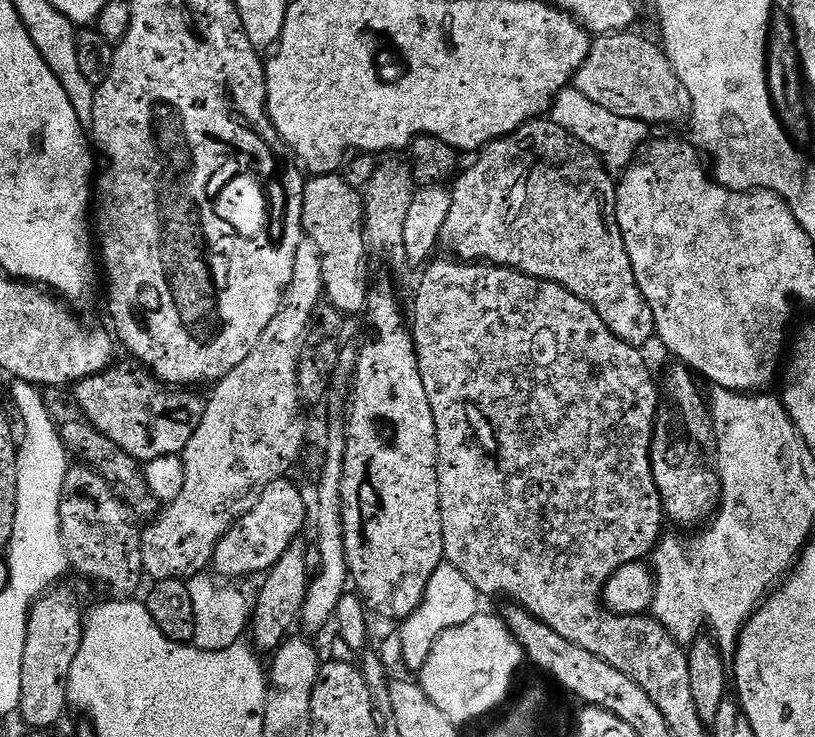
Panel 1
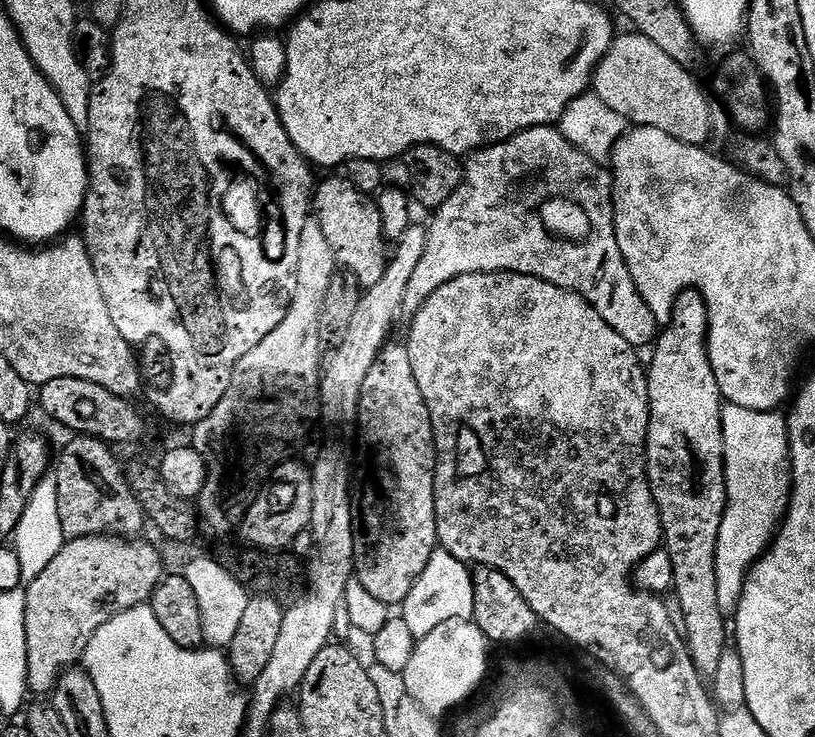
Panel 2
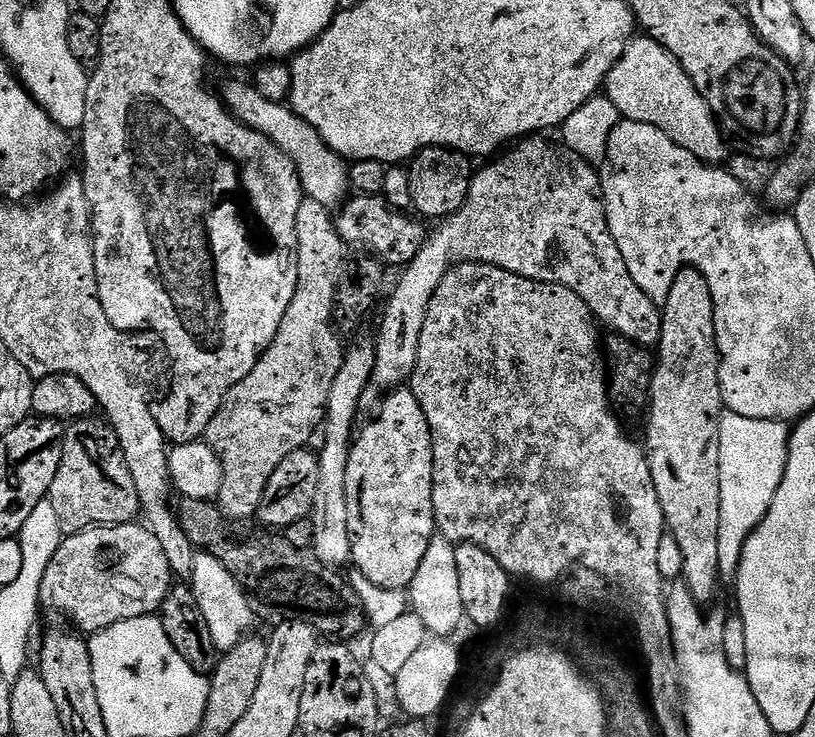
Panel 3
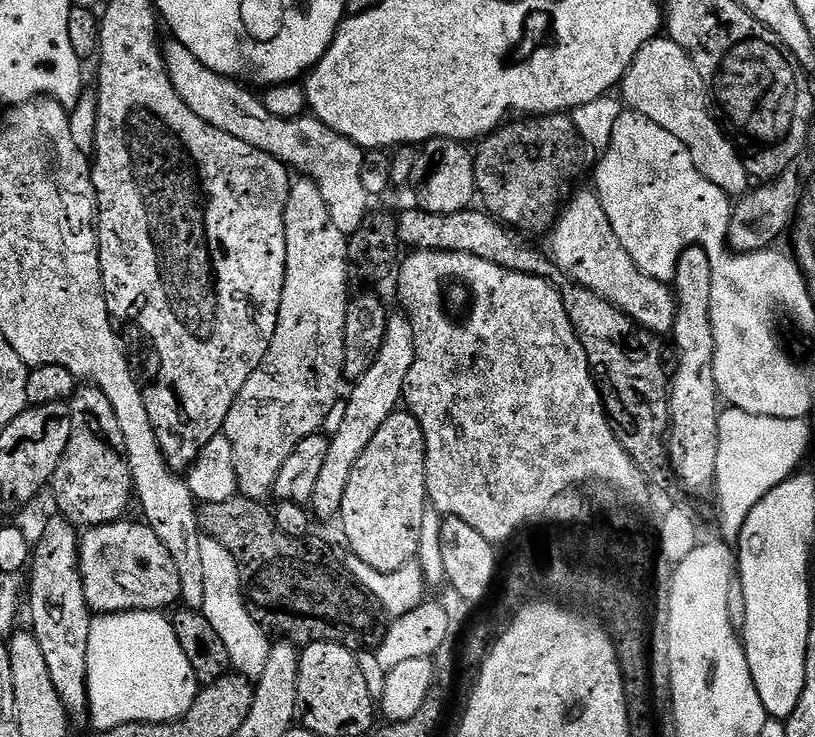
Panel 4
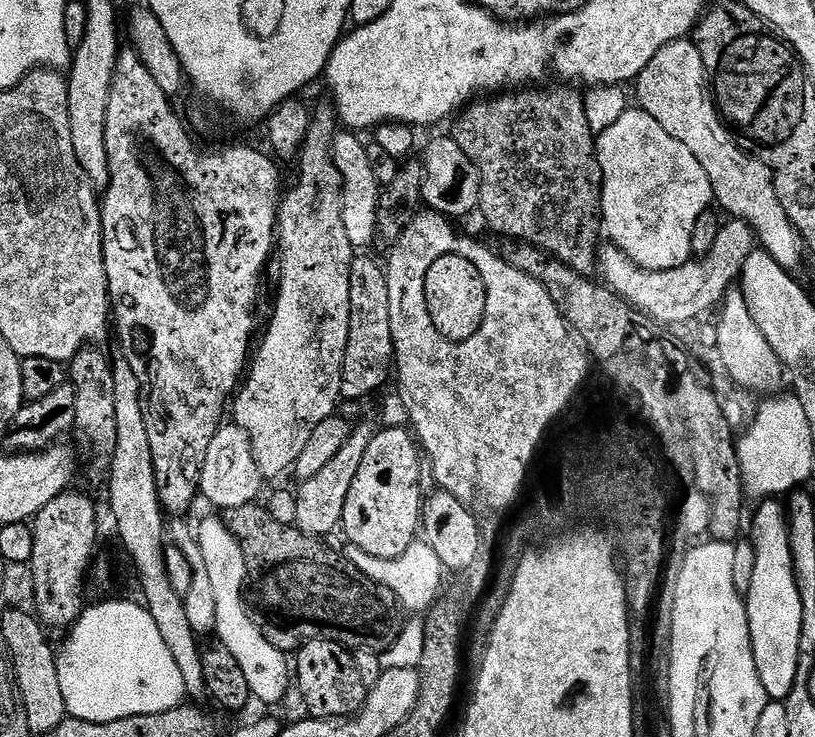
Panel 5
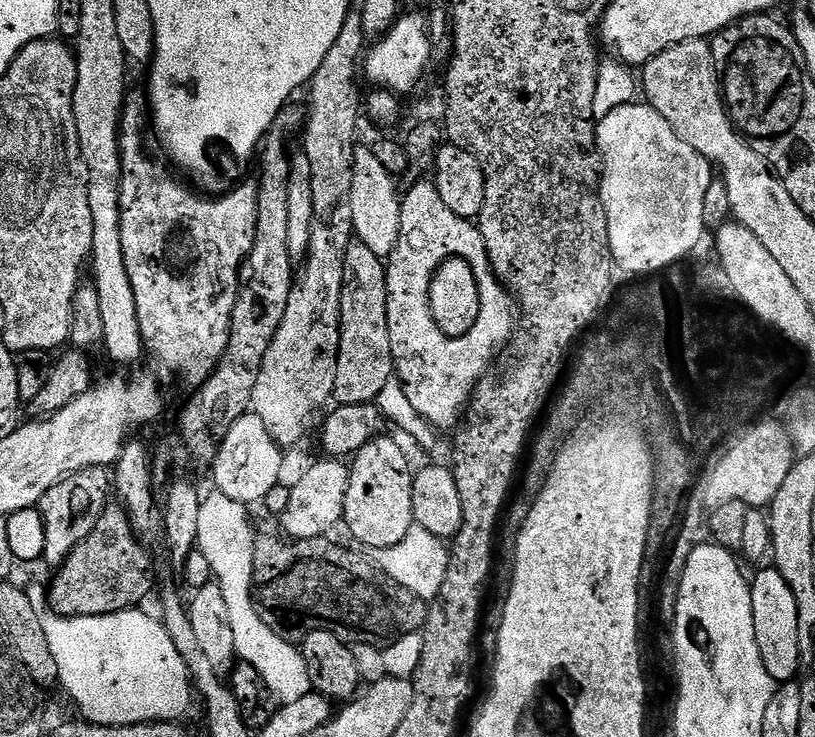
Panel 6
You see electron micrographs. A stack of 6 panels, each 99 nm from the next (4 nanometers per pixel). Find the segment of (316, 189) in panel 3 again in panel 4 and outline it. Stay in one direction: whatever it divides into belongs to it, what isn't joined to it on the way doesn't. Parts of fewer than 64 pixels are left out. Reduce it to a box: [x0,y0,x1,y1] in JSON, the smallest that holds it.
[162,38,370,236]

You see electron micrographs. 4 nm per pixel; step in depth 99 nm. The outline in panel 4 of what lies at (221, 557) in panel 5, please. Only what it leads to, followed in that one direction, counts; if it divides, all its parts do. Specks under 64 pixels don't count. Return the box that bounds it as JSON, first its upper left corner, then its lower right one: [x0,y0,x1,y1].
[201,535,273,682]

